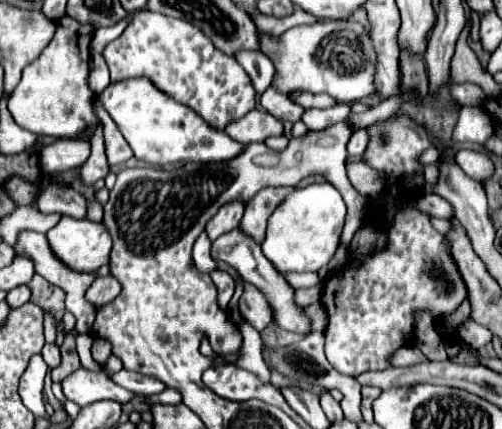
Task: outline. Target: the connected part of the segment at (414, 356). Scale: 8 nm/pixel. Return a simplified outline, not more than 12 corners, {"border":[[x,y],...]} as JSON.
{"border":[[406,345],[396,351],[392,365],[412,367],[428,357],[418,347]]}

